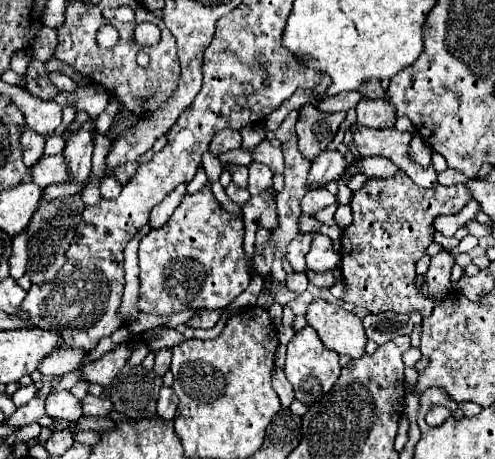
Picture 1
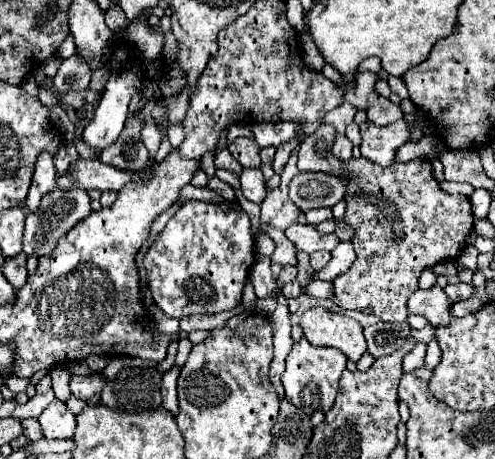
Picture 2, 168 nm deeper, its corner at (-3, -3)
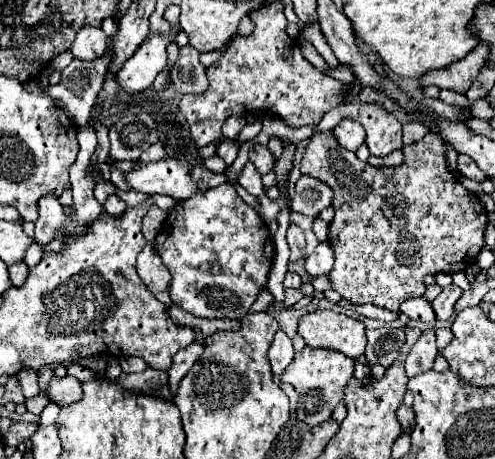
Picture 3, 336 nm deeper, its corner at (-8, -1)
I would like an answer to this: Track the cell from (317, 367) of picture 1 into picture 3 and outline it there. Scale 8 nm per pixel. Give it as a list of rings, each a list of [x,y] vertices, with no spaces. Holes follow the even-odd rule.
[[[304,347],[300,353],[296,353],[294,361],[286,367],[280,381],[292,385],[298,393],[296,417],[306,425],[316,427],[330,419],[334,407],[344,399],[344,389],[352,377],[354,377],[354,359],[348,359],[346,355],[330,349]]]

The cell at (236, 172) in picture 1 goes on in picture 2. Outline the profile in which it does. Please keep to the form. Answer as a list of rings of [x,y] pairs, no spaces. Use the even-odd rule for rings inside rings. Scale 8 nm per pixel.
[[[223,149],[217,157],[215,157],[215,167],[217,169],[225,169],[225,171],[231,171],[231,173],[235,173],[237,177],[241,175],[241,165],[231,157],[231,153],[227,151],[227,149]]]

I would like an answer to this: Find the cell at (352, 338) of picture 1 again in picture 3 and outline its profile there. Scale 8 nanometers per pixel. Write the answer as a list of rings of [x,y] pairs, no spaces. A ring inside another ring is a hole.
[[[314,311],[300,319],[298,333],[308,347],[334,349],[350,359],[358,359],[366,347],[364,325],[358,319],[334,311]]]

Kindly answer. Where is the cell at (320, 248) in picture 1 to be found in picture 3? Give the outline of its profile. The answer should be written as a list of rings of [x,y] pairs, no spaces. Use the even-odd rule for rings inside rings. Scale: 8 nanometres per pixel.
[[[328,241],[320,243],[304,261],[306,273],[310,277],[318,277],[318,275],[328,275],[330,269],[334,265],[334,255],[332,255],[332,247]]]

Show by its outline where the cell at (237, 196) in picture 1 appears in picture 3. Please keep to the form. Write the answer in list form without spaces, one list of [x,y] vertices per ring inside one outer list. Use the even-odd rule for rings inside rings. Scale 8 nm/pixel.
[[[162,159],[162,161],[156,161],[156,163],[148,163],[148,165],[138,163],[134,171],[126,173],[126,179],[132,185],[132,189],[136,189],[136,191],[142,191],[142,193],[148,193],[148,195],[154,195],[154,193],[170,195],[176,201],[184,201],[184,199],[192,197],[196,191],[208,191],[216,185],[222,185],[226,181],[226,175],[224,173],[212,173],[202,165],[180,163],[176,159]]]

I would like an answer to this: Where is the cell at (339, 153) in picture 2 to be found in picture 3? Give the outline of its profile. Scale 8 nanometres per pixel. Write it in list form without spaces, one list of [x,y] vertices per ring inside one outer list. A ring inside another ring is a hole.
[[[342,119],[334,129],[332,129],[332,135],[336,137],[336,141],[340,143],[340,147],[348,149],[348,151],[356,151],[364,139],[366,139],[366,133],[364,133],[364,127],[360,127],[360,123],[352,121],[352,119]]]

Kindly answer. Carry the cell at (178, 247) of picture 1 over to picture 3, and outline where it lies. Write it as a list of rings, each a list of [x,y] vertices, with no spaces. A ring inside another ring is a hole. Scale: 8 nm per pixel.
[[[224,183],[220,187],[214,187],[204,193],[196,193],[190,199],[176,203],[170,211],[166,221],[160,227],[160,233],[156,235],[154,249],[162,257],[162,261],[168,265],[172,273],[170,283],[170,297],[174,303],[178,303],[184,311],[204,317],[204,319],[242,319],[248,315],[252,303],[258,299],[260,291],[268,283],[272,259],[274,259],[274,247],[270,237],[270,231],[266,223],[260,219],[260,215],[246,205],[232,183]]]

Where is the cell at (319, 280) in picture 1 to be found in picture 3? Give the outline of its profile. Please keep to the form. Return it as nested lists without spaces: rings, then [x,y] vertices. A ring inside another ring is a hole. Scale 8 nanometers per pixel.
[[[290,223],[288,227],[288,233],[286,233],[286,239],[288,239],[288,245],[290,245],[290,261],[296,261],[300,257],[304,257],[304,249],[306,249],[306,241],[304,241],[304,233],[302,229],[296,225],[296,223]]]

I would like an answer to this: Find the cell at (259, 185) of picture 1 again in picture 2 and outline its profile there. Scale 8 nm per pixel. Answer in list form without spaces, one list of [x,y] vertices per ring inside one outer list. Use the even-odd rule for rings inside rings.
[[[243,169],[241,173],[241,191],[249,200],[261,204],[267,195],[261,169]]]

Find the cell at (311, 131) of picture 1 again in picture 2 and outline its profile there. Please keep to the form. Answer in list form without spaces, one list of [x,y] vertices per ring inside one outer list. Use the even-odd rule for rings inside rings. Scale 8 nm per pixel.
[[[321,123],[315,133],[303,139],[297,151],[299,171],[353,175],[345,197],[345,221],[355,227],[351,243],[357,259],[333,281],[335,295],[343,309],[371,309],[381,321],[403,323],[409,317],[407,299],[417,291],[421,271],[445,259],[459,257],[465,239],[473,229],[469,197],[443,193],[431,173],[431,163],[423,157],[389,167],[381,167],[363,157],[343,163],[331,153],[335,135],[333,125]]]

